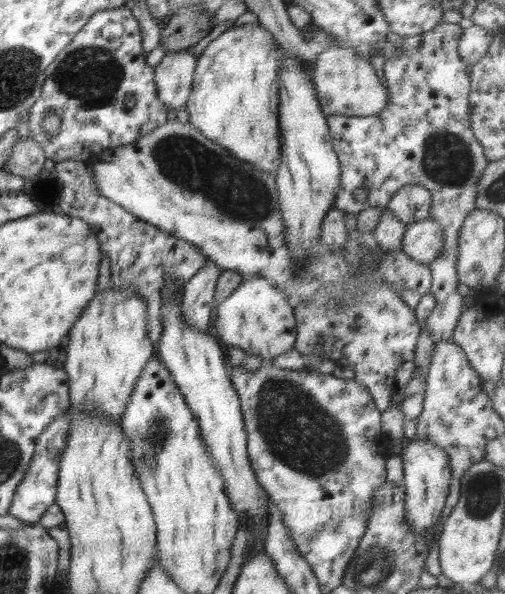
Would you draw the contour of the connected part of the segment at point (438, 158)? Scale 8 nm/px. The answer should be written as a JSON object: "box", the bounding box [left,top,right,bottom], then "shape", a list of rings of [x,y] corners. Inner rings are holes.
{"box":[326,21,489,344],"shape":[[[442,21],[437,24],[433,30],[429,32],[424,32],[421,46],[413,52],[413,54],[403,54],[401,50],[397,50],[395,56],[387,59],[387,62],[384,64],[384,74],[387,78],[387,84],[389,88],[389,101],[383,108],[382,112],[378,112],[375,115],[368,117],[356,117],[356,116],[343,116],[343,115],[326,115],[326,120],[328,124],[329,136],[331,142],[333,143],[333,150],[335,150],[336,155],[338,156],[339,162],[341,163],[341,176],[340,176],[340,188],[336,190],[336,200],[334,207],[344,211],[345,213],[358,214],[362,210],[375,208],[375,207],[384,207],[387,206],[387,203],[391,200],[391,197],[399,190],[399,188],[407,187],[408,185],[419,185],[425,187],[432,194],[432,206],[430,210],[430,217],[435,219],[439,226],[442,228],[443,237],[445,237],[444,252],[442,256],[433,263],[429,264],[430,270],[432,273],[432,284],[430,287],[430,293],[435,297],[436,306],[435,309],[431,312],[431,315],[427,318],[424,326],[425,329],[431,331],[431,340],[433,343],[437,344],[439,341],[445,341],[445,339],[452,338],[455,327],[460,320],[460,315],[464,309],[464,298],[457,293],[458,288],[458,275],[456,274],[456,265],[459,257],[458,252],[458,238],[461,226],[465,217],[472,211],[476,209],[476,196],[477,196],[477,186],[481,176],[483,176],[483,171],[489,160],[485,158],[483,147],[481,143],[475,138],[471,128],[471,119],[469,116],[469,95],[470,95],[470,74],[471,74],[471,65],[466,64],[466,62],[461,59],[461,56],[458,52],[458,44],[463,34],[464,28],[462,28],[459,23],[449,23]],[[355,188],[367,188],[368,195],[365,200],[356,201],[353,195]]]}

